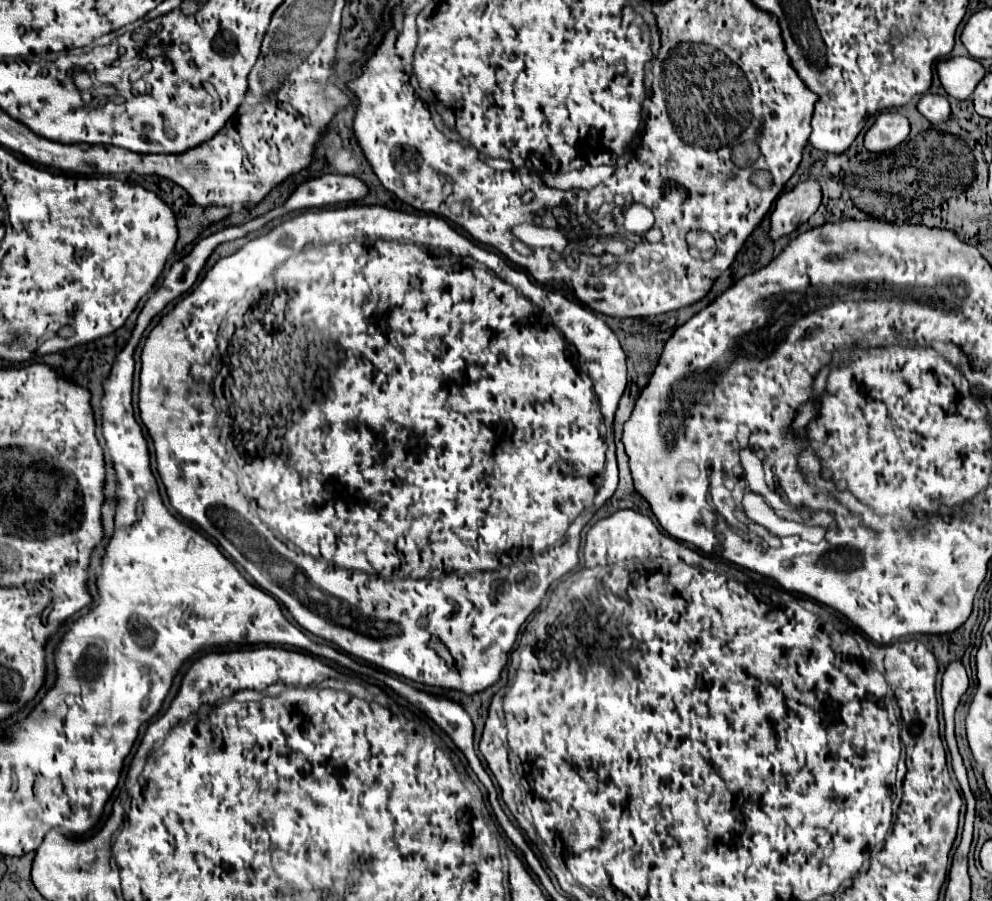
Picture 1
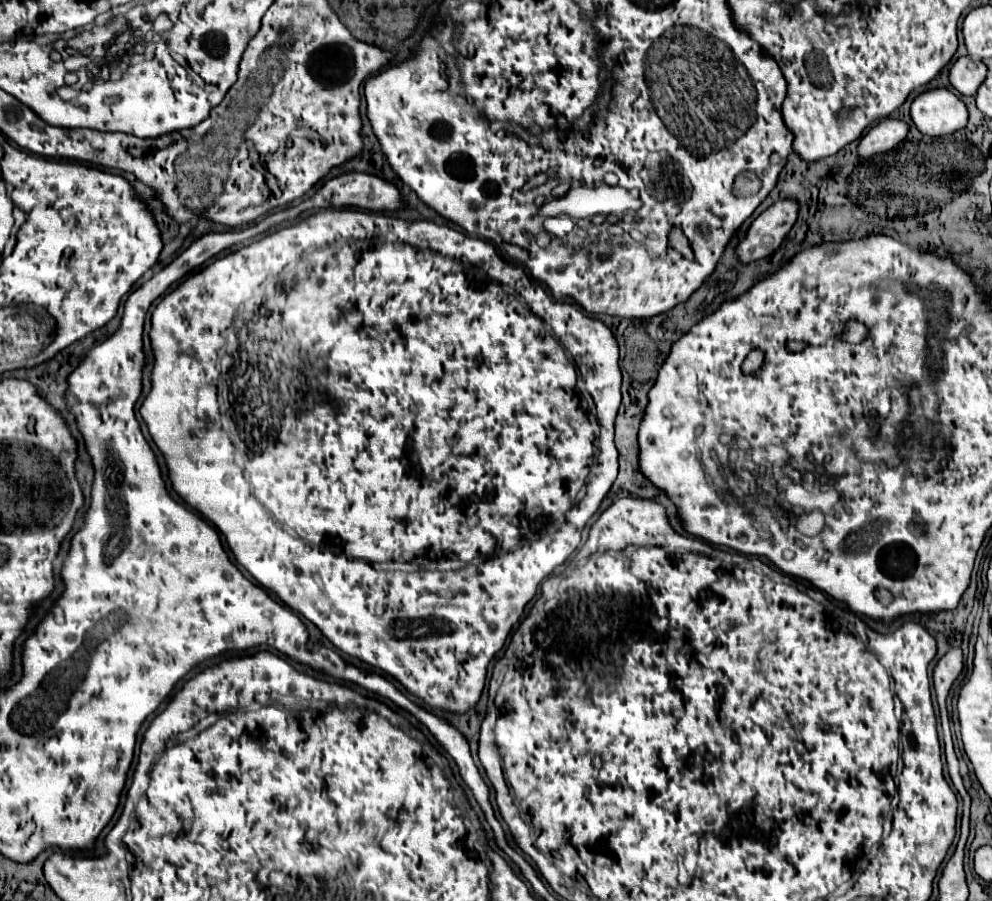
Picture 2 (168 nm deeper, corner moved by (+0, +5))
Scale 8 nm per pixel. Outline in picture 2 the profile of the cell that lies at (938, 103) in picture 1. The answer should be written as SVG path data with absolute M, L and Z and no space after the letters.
M948 89L920 93L910 109L914 125L928 137L944 137L966 127L966 105Z

